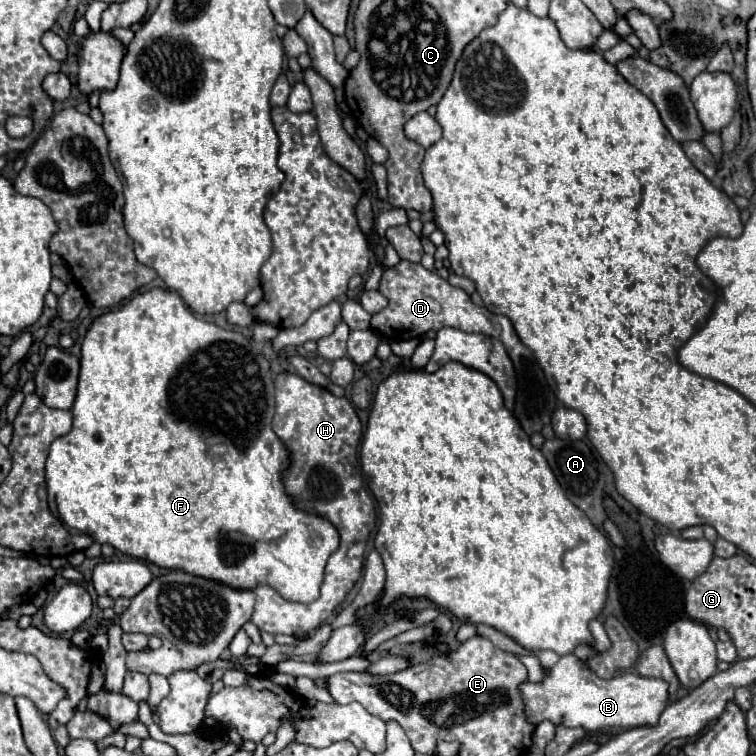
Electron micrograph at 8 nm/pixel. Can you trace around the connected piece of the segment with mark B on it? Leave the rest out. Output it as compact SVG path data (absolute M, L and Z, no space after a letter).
M573 654L561 656L555 666L543 670L541 682L519 684L527 722L537 726L539 722L549 720L555 726L563 724L569 728L583 728L587 732L651 726L651 722L659 718L659 710L663 710L663 706L669 702L667 688L667 682L659 678L643 678L629 672L611 680L603 680Z

